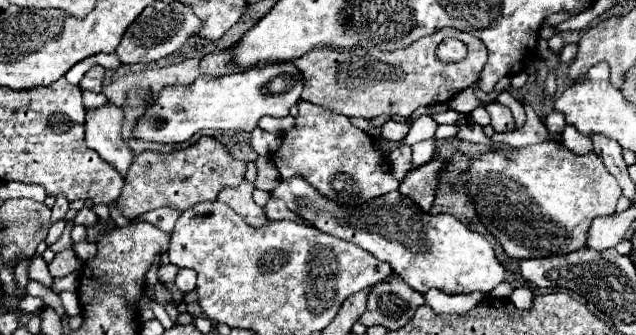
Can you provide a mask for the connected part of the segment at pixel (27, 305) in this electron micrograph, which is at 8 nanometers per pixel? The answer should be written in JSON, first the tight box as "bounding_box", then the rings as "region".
{"bounding_box":[18,296,44,314],"region":[[[24,296],[24,298],[20,300],[18,308],[20,308],[20,310],[24,310],[24,312],[34,314],[34,312],[40,312],[40,310],[44,308],[44,302],[42,302],[38,296]]]}

